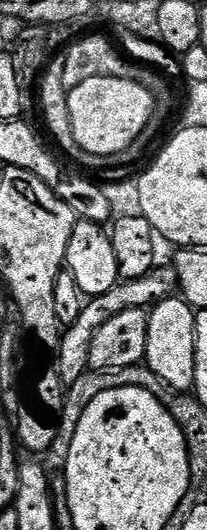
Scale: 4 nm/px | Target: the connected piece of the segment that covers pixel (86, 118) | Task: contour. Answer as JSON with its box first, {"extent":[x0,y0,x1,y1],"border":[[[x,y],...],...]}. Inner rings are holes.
{"extent":[68,77,155,158],"border":[[[115,77],[84,79],[80,87],[69,90],[68,111],[72,119],[74,142],[92,155],[117,158],[147,132],[146,124],[154,117],[155,99],[140,83]]]}

